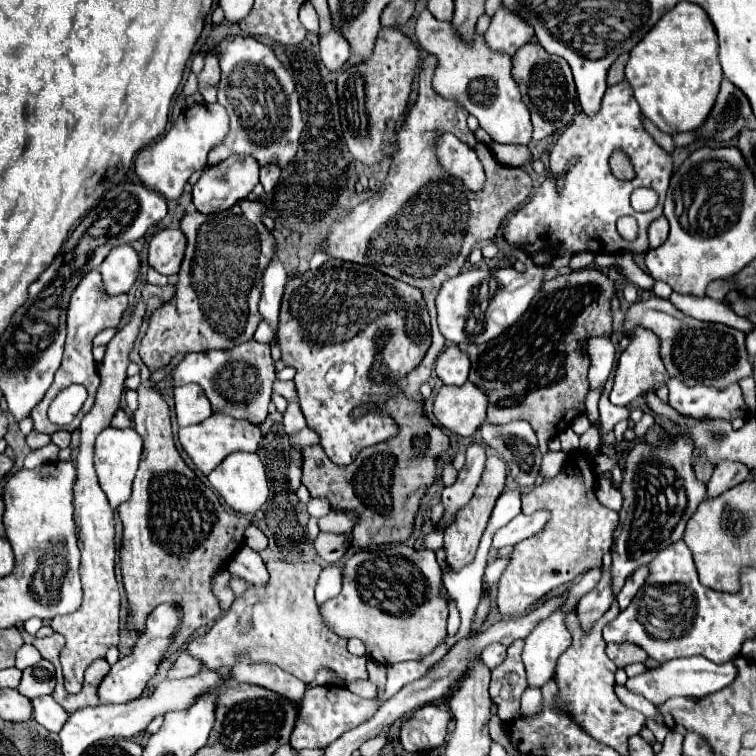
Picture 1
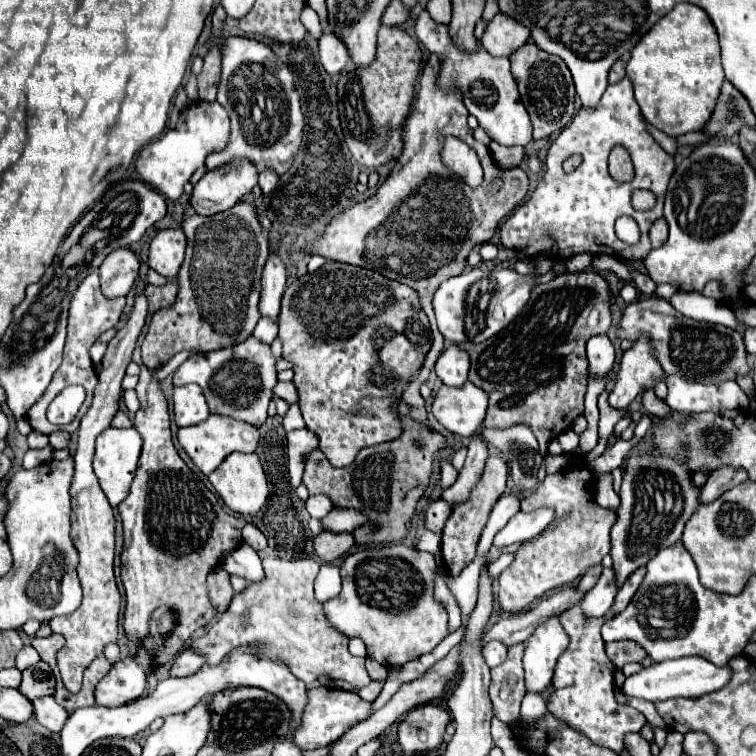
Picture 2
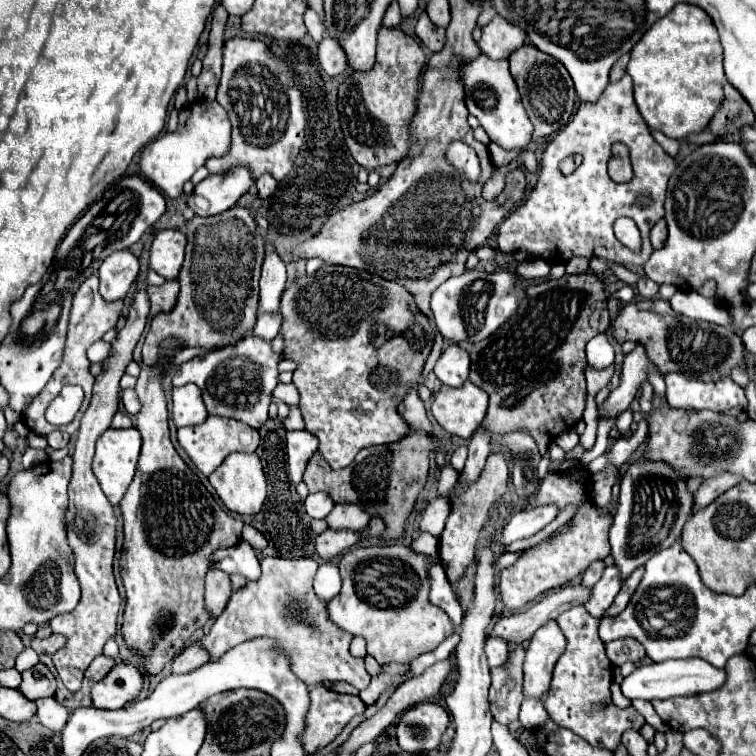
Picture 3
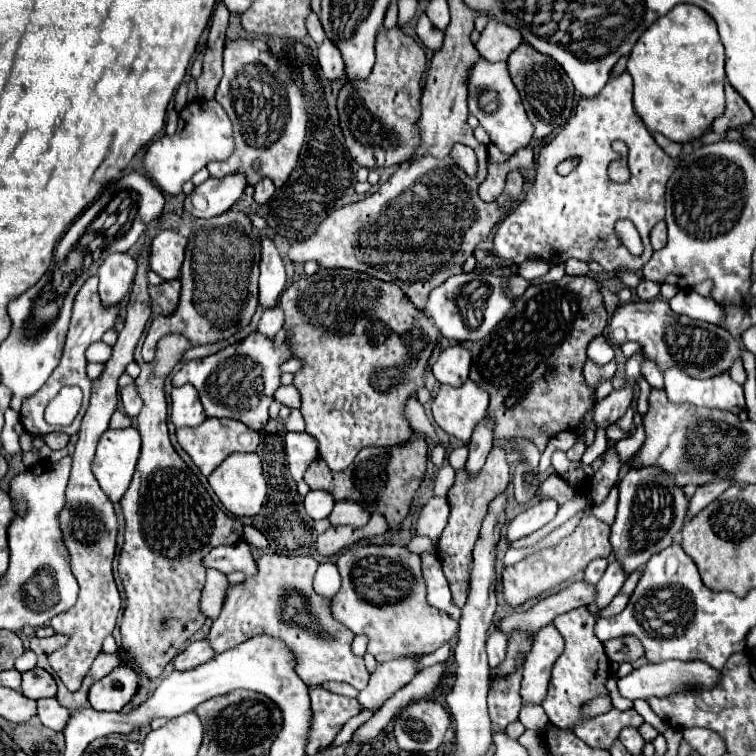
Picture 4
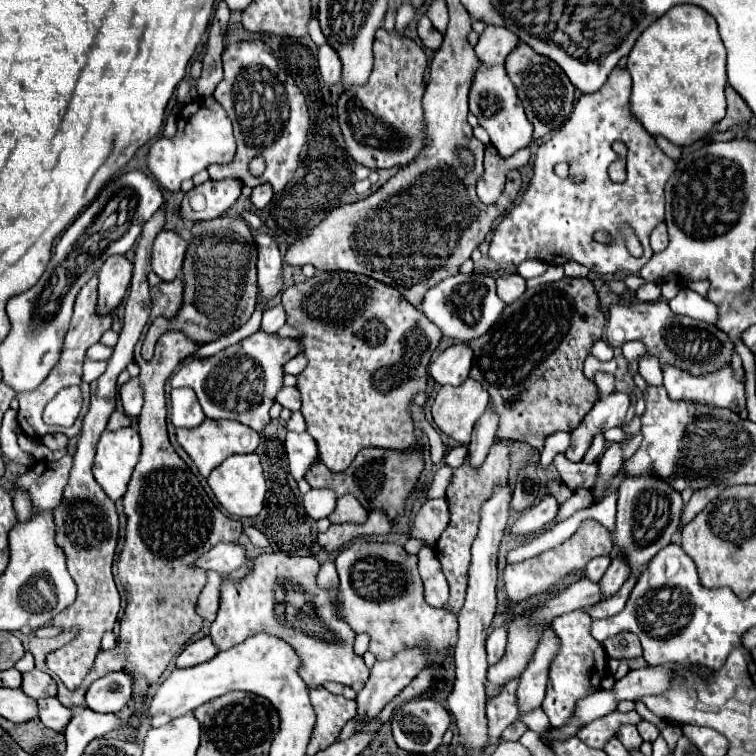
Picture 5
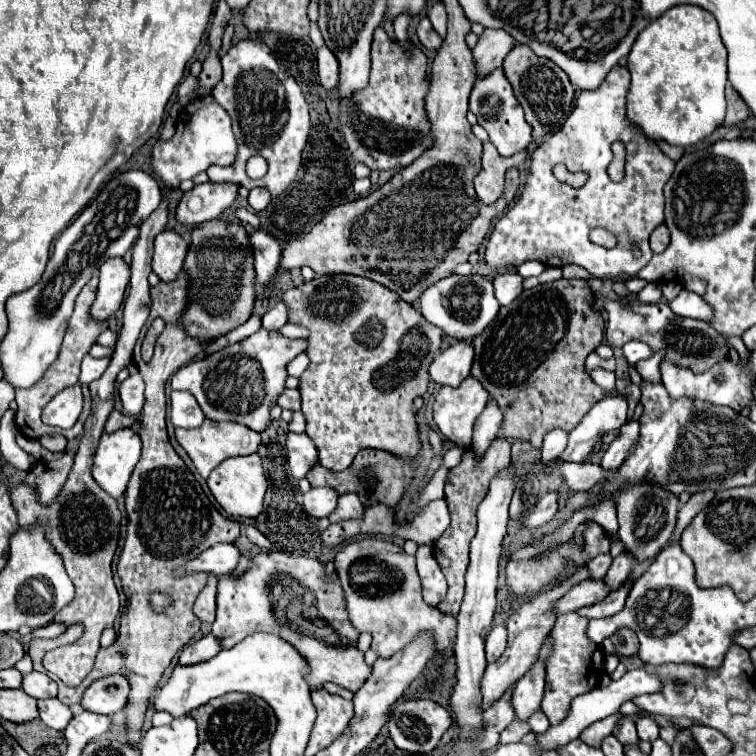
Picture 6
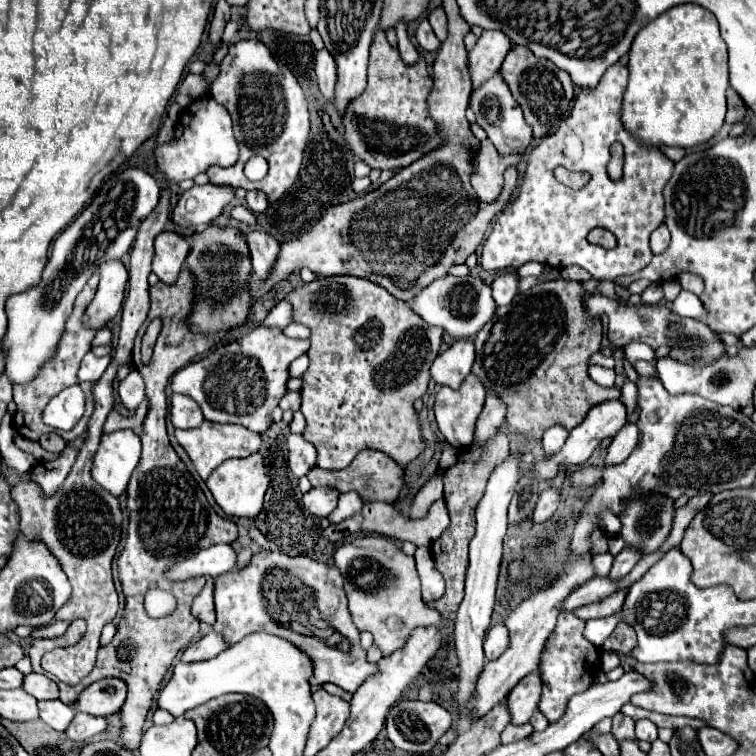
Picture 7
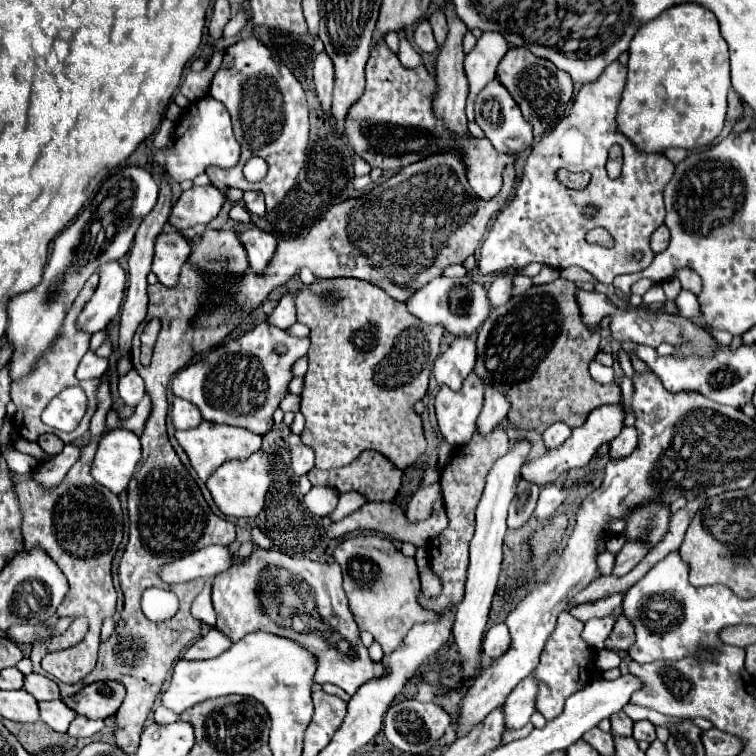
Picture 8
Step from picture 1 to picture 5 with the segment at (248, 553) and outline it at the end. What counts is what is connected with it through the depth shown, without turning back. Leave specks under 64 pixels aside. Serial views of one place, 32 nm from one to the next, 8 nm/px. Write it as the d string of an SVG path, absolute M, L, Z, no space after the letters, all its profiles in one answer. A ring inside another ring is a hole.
M216 544L208 552L204 552L200 560L194 562L196 568L214 570L220 576L228 576L232 570L240 568L242 564L250 564L250 562L240 544Z

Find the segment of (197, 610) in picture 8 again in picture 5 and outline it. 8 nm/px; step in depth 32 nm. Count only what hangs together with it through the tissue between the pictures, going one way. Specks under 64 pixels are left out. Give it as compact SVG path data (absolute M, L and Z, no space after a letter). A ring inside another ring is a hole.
M208 572L208 582L206 582L204 590L202 590L200 596L198 596L196 610L198 610L198 614L200 614L204 620L208 620L208 622L214 622L216 612L218 612L220 584L222 584L222 578L220 578L216 572Z

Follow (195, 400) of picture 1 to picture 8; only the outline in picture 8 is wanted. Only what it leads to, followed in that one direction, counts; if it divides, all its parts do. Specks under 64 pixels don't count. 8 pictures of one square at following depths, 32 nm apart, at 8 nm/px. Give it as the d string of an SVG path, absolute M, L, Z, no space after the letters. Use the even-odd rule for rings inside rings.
M174 398L172 402L172 424L178 428L178 430L188 430L188 428L196 428L200 422L202 422L202 416L200 416L200 410L188 402L188 400L180 400L180 398Z

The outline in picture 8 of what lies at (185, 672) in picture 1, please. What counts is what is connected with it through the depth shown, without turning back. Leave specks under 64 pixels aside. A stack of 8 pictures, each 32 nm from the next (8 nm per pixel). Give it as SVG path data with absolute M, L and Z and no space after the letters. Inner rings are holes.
M210 628L208 634L200 636L186 652L184 658L186 660L204 660L204 658L216 658L220 656L224 650L228 650L232 646L232 640L222 634L218 628Z

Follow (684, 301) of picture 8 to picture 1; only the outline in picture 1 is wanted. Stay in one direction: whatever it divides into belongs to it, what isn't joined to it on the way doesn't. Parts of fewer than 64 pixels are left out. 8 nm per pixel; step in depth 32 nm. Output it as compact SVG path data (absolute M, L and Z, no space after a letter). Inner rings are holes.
M672 294L670 302L684 312L686 316L692 316L696 320L704 320L704 322L716 322L716 324L726 324L730 328L738 328L738 330L752 330L754 326L750 322L746 322L746 318L734 314L728 306L724 306L718 300L712 298L696 298L696 296L686 296L686 294Z

